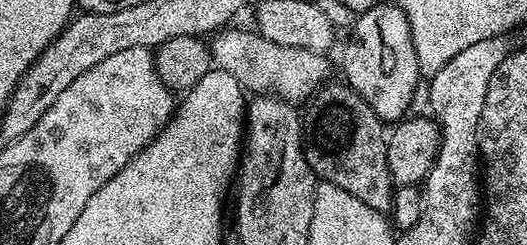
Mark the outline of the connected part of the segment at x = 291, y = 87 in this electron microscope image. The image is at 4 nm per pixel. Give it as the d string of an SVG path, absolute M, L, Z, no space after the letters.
M229 25L213 34L210 39L213 64L240 82L245 92L257 96L271 95L293 105L307 104L321 87L329 82L332 67L327 54L310 49L294 49L290 45L274 45L255 29L243 31Z

